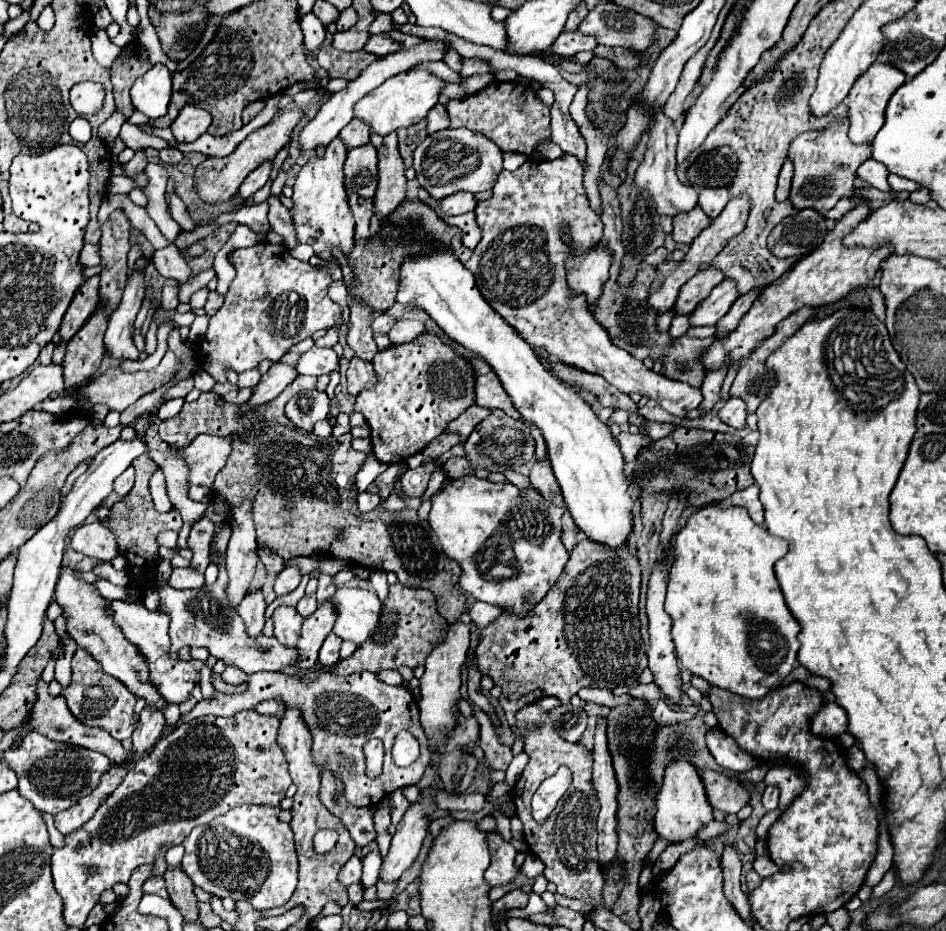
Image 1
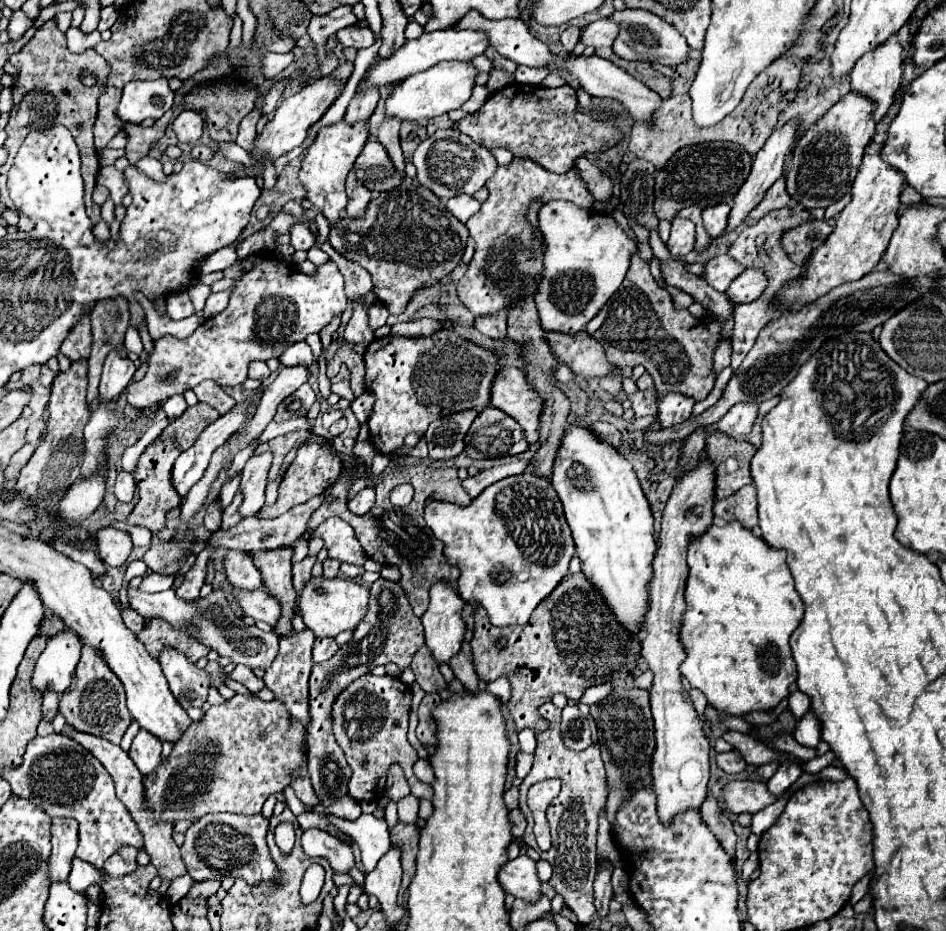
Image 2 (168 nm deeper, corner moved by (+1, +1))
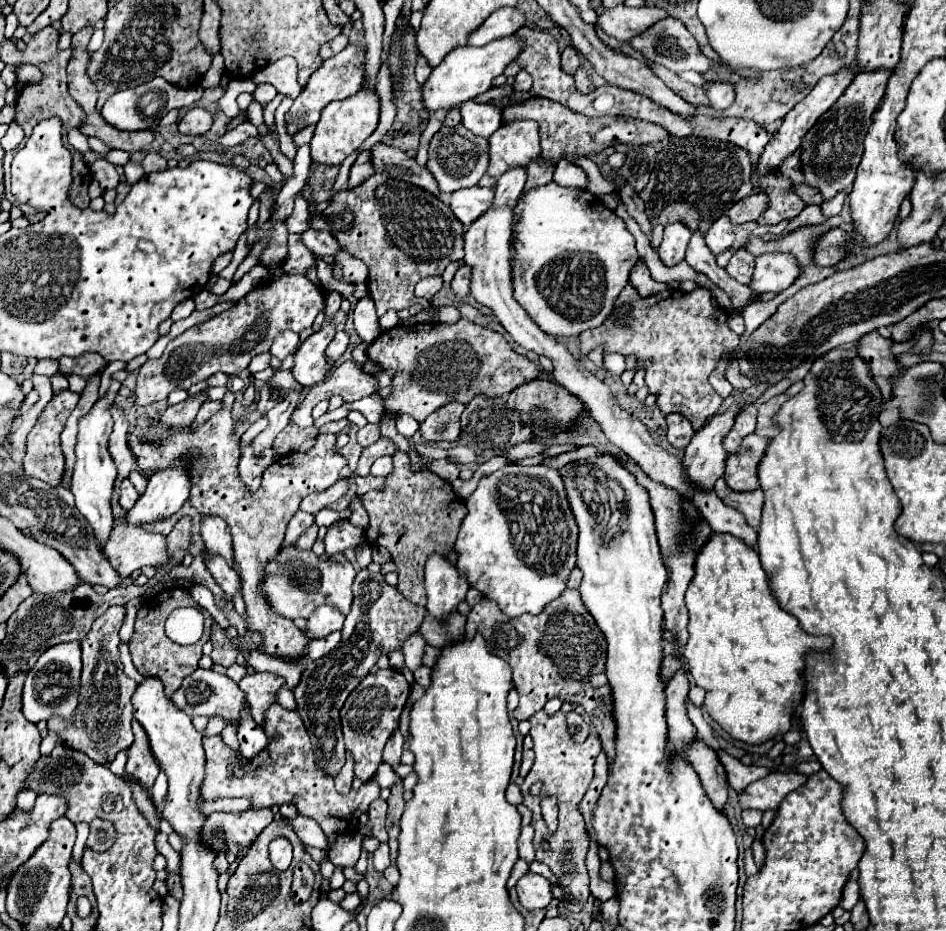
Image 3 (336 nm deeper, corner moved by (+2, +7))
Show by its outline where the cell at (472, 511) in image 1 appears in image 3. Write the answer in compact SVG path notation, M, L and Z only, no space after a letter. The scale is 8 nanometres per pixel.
M508 465L498 469L480 481L478 489L466 501L468 513L460 525L456 537L456 569L464 575L470 587L478 589L482 597L498 603L500 611L508 617L520 617L524 613L540 613L546 603L556 599L568 581L570 569L576 563L576 537L578 527L570 505L566 501L566 491L560 473L546 465Z

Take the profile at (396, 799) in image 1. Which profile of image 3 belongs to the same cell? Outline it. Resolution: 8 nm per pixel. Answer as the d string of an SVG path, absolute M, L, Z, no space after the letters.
M396 731L396 733L392 735L392 739L390 739L390 741L386 743L386 747L384 747L382 755L384 763L388 763L390 767L398 767L398 765L400 765L402 743L404 743L404 739L402 739L402 735Z

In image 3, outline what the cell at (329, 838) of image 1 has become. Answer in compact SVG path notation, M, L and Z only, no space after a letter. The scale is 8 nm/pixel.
M298 815L296 819L290 819L296 835L300 837L300 841L308 847L318 847L318 849L324 849L328 851L330 849L330 843L328 843L328 837L326 833L320 829L320 825L304 815Z

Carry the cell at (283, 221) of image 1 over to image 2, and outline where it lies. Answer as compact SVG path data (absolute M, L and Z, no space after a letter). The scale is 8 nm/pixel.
M297 225L291 229L291 245L301 251L309 251L317 245L317 237L311 233L307 225Z

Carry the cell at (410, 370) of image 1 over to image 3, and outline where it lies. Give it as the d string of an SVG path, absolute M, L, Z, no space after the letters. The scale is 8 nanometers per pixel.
M460 319L454 325L444 323L414 323L414 325L396 325L388 331L382 331L368 347L368 359L380 365L382 369L392 369L392 393L382 399L384 415L402 415L408 413L416 421L424 421L430 413L434 413L444 403L470 403L474 397L484 395L486 399L496 399L508 395L520 383L528 379L540 377L540 367L530 363L524 355L518 355L508 339L492 329L476 325L468 319Z

